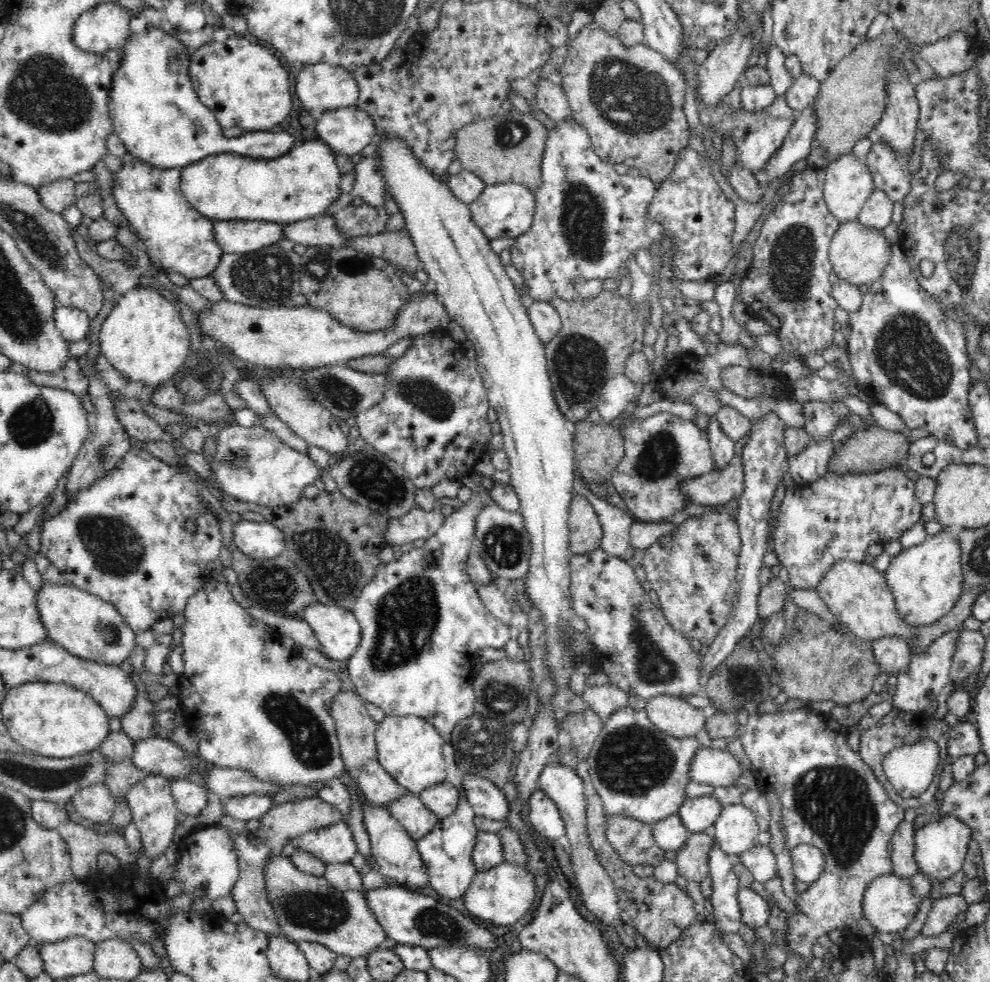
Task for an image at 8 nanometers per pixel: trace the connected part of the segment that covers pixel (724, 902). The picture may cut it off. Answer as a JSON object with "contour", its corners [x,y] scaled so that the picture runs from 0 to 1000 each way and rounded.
{"contour":[[[723,857],[716,870],[716,890],[720,909],[717,911],[722,943],[732,952],[745,949],[749,943],[749,930],[745,920],[745,892],[739,887],[740,872],[729,866]]]}

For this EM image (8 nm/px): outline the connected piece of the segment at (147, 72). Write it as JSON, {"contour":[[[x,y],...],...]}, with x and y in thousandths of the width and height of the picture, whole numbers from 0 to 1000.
{"contour":[[[151,29],[147,34],[131,36],[123,51],[121,68],[115,73],[112,86],[109,110],[114,133],[137,162],[162,171],[184,171],[208,161],[210,157],[222,155],[242,155],[260,162],[277,162],[293,155],[299,148],[299,143],[291,134],[255,134],[246,136],[246,153],[230,153],[232,140],[226,137],[218,117],[204,106],[192,82],[193,52],[167,31]]]}

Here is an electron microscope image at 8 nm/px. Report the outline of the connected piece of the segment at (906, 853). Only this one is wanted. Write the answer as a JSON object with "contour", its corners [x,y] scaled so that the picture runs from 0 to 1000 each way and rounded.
{"contour":[[[911,835],[900,853],[900,890],[909,894],[921,894],[927,887],[923,874],[924,845],[922,839]]]}

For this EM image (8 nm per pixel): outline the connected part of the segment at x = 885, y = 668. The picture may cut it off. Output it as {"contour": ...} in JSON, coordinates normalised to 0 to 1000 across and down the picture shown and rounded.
{"contour":[[[907,647],[886,650],[882,653],[882,665],[891,684],[897,687],[907,686],[914,681],[922,669],[918,656]]]}

